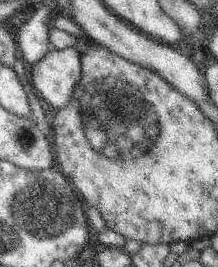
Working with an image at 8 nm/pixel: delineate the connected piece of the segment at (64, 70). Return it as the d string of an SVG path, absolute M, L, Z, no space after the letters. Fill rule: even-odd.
M77 48L50 49L47 55L29 68L33 90L55 110L67 107L82 78L82 63Z

